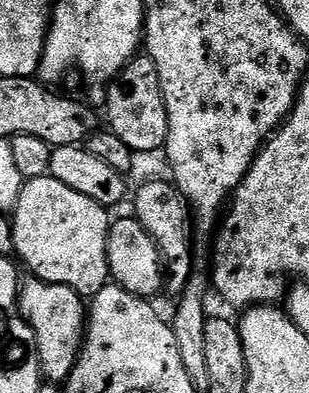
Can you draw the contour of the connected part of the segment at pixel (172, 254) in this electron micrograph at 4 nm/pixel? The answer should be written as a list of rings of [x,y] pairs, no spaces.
[[[170,181],[167,182],[143,182],[139,187],[134,187],[135,210],[133,217],[139,221],[149,232],[149,236],[154,240],[155,247],[159,250],[159,256],[163,259],[163,269],[165,271],[165,290],[172,296],[183,293],[185,284],[191,279],[193,261],[191,262],[191,238],[193,230],[189,225],[189,207],[183,201],[183,196],[179,189]]]

